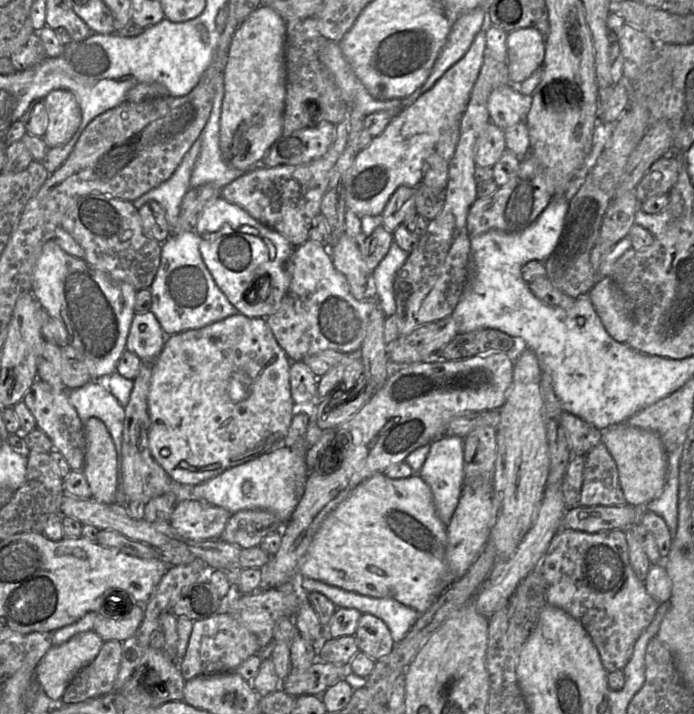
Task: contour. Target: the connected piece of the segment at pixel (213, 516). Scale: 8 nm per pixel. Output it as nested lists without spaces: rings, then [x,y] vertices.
[[[184,500],[176,504],[169,523],[180,536],[204,541],[220,538],[231,515],[201,500]]]

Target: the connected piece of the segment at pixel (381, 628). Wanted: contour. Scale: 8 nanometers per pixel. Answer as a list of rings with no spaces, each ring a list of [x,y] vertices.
[[[362,614],[354,637],[359,651],[375,661],[389,655],[395,645],[387,625],[370,614]]]

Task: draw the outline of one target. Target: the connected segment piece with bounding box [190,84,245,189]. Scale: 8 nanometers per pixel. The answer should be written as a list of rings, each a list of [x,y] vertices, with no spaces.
[[[219,84],[209,119],[200,135],[201,148],[190,178],[191,188],[212,183],[222,189],[245,173],[227,165],[220,151],[220,118],[224,92],[224,84]]]

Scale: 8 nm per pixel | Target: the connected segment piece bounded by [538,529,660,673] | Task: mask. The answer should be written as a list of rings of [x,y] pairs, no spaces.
[[[560,529],[538,567],[547,585],[547,604],[564,610],[582,624],[608,673],[622,671],[632,655],[635,642],[660,606],[630,565],[625,531],[587,533]]]

